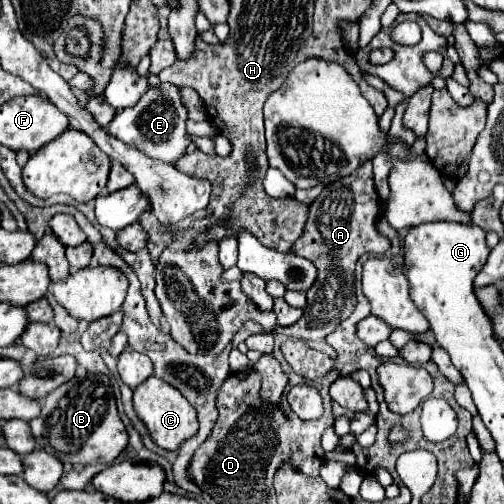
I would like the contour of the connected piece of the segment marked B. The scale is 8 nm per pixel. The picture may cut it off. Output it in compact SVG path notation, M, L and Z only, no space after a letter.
M87 374L87 378L73 378L61 388L45 396L41 414L29 422L41 450L57 456L63 464L111 464L129 442L125 424L119 418L115 394L109 376Z

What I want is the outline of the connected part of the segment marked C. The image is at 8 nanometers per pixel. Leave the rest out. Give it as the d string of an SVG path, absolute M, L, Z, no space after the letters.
M151 376L135 388L133 406L139 418L147 424L147 430L155 444L165 450L177 450L181 442L197 432L197 412L193 412L193 406L185 400L185 396L181 396L181 392L177 392L177 388L165 380L159 380L157 376Z

